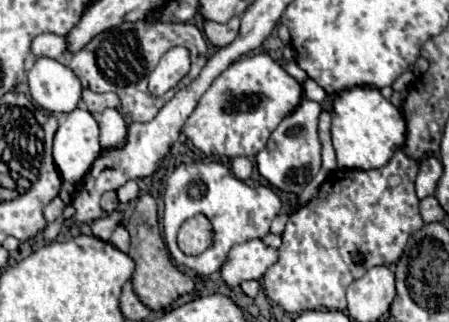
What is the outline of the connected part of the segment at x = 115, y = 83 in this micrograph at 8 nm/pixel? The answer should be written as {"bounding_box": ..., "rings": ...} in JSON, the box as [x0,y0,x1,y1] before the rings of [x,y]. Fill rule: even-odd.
{"bounding_box":[68,20,208,122],"rings":[[[140,20],[140,22],[126,22],[112,30],[98,34],[80,52],[72,54],[72,58],[68,60],[68,68],[72,72],[76,72],[76,76],[80,78],[84,88],[90,88],[92,92],[116,92],[122,102],[120,112],[128,120],[148,122],[174,96],[176,90],[188,86],[200,74],[206,60],[208,60],[208,46],[204,46],[204,36],[194,24],[190,24],[190,22],[168,24],[168,22]],[[174,46],[188,48],[192,68],[190,68],[188,76],[184,76],[184,80],[180,80],[180,84],[176,88],[172,88],[164,96],[152,96],[148,92],[148,76],[150,76],[152,68],[156,68],[160,56],[164,56],[164,52],[168,52]]]}

